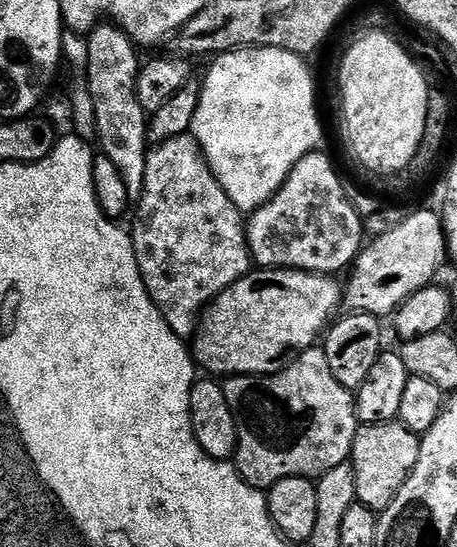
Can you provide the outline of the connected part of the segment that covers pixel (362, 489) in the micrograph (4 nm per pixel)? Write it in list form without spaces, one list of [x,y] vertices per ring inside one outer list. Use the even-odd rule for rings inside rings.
[[[396,423],[370,424],[362,427],[355,438],[355,446],[351,457],[351,469],[357,479],[356,499],[365,508],[370,508],[375,514],[381,513],[381,506],[387,506],[391,502],[391,494],[395,494],[395,488],[399,482],[403,482],[403,476],[411,466],[419,462],[419,450],[421,436],[410,432],[408,428]]]

